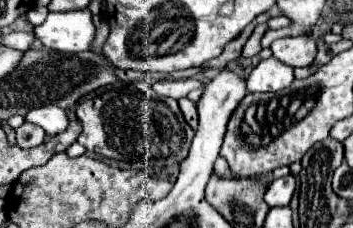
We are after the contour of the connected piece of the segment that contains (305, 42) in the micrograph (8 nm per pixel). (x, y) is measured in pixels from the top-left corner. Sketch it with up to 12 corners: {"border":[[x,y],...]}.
{"border":[[307,36],[279,38],[273,56],[291,68],[311,66],[317,44]]}

